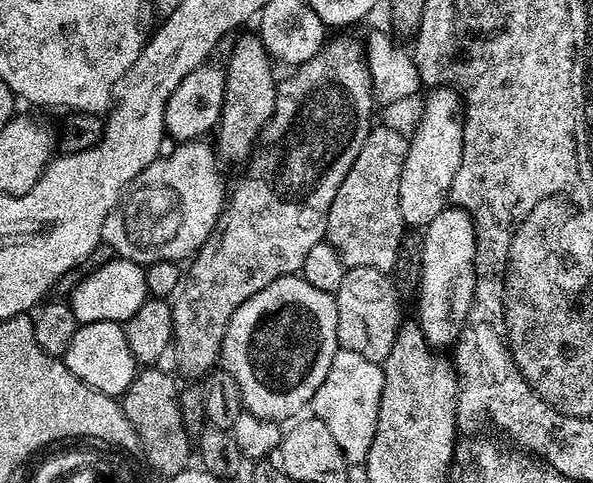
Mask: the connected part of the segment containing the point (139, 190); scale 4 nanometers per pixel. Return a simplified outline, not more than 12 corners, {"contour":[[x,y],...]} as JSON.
{"contour":[[206,141],[178,143],[108,213],[134,263],[189,260],[228,187]]}

